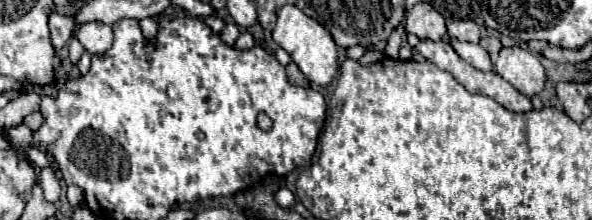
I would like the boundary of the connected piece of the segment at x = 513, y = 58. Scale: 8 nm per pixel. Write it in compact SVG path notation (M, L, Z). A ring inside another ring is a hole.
M503 47L495 71L527 97L541 93L545 85L545 67L531 51L521 47Z

